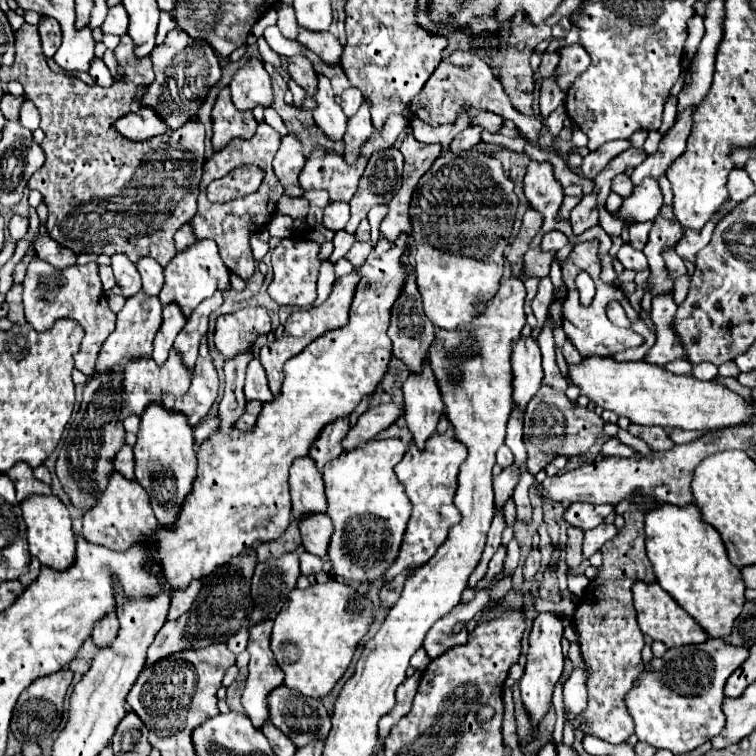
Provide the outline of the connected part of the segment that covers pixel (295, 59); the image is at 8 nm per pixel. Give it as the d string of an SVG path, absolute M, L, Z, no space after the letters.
M292 56L290 62L288 62L288 70L292 74L292 78L296 80L296 84L300 84L304 90L306 90L306 100L304 100L304 106L306 108L314 108L314 90L316 90L316 72L310 64L308 58L304 56Z

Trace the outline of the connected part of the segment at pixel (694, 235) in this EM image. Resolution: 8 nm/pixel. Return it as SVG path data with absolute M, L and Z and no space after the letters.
M714 217L708 222L706 222L706 226L700 230L700 232L696 232L696 230L682 230L682 238L678 240L678 244L676 244L676 252L682 256L682 258L688 258L688 260L692 260L694 262L694 256L696 256L696 252L698 250L702 250L708 242L710 242L710 236L712 236L714 231L714 226L720 222L721 217Z

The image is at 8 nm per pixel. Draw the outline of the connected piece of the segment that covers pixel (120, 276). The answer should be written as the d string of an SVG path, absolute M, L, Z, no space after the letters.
M114 254L114 256L110 256L110 260L112 260L112 270L116 276L116 282L122 288L122 296L128 298L128 296L136 294L142 288L136 266L124 254Z

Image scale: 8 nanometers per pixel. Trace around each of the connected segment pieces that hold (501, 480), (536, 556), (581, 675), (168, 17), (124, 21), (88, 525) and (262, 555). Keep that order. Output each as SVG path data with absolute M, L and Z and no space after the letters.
M514 466L504 468L498 476L493 478L494 502L498 509L503 509L506 500L512 496L514 486L518 484L518 470Z
M532 550L524 562L524 582L532 582L540 568L540 552Z
M572 642L570 650L568 650L568 658L574 664L574 670L570 674L570 678L564 684L564 716L566 716L566 723L564 725L562 744L571 746L575 739L574 731L572 730L572 722L584 714L586 706L588 706L588 666L586 660L580 652L580 644Z
M162 12L160 14L160 28L156 34L156 46L160 46L164 42L164 36L174 28L178 28L178 22L174 22L174 16L170 12Z
M122 4L112 6L108 10L108 16L102 24L102 32L104 34L116 34L116 36L124 36L126 34L126 26L128 26L128 14L124 10Z
M118 472L110 476L110 484L106 484L106 490L102 490L102 498L98 498L94 508L86 510L82 522L82 536L92 544L102 544L110 550L126 550L134 542L150 540L154 530L158 528L150 500L146 498L142 486L138 486L136 480L122 478L122 474Z
M290 522L290 526L286 528L286 532L274 540L274 542L262 542L258 548L256 548L256 554L258 554L258 562L270 558L270 556L280 556L284 552L290 552L294 550L298 544L300 544L300 532L298 532L298 522Z

